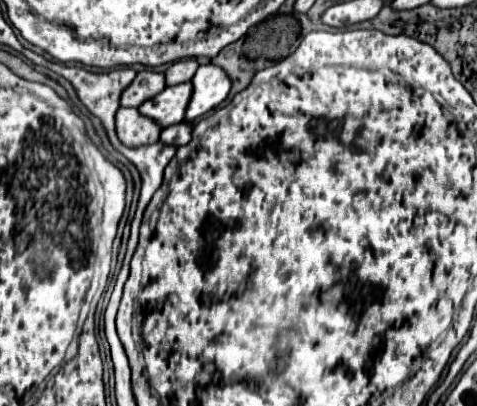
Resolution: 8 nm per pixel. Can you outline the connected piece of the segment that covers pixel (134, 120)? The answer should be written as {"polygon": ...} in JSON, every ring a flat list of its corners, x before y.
{"polygon":[[119,107,115,115,115,127,117,137,127,147,151,145,159,139,161,133,161,127,155,125,153,119,149,121,149,117,141,115,137,109,125,109,125,107]]}

